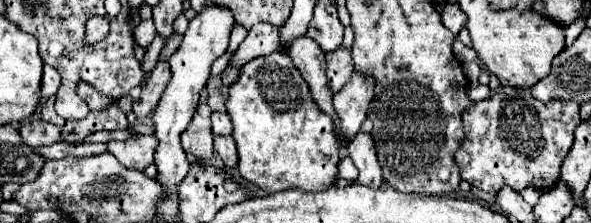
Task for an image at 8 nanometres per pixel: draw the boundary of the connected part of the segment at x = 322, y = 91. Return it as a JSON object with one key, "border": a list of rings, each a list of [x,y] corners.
{"border":[[[304,33],[290,41],[288,55],[294,67],[302,73],[302,77],[310,85],[314,101],[320,105],[324,113],[328,113],[336,121],[336,127],[338,127],[338,119],[332,107],[332,91],[328,89],[328,81],[326,81],[324,51],[320,49],[320,45],[308,33]]]}

